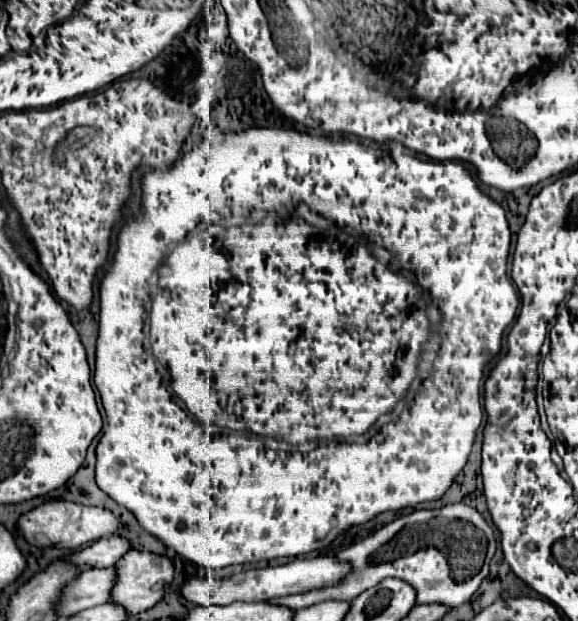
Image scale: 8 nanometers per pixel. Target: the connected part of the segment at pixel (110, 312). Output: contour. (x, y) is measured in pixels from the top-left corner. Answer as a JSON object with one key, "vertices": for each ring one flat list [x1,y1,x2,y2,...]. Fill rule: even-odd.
{"vertices":[[211,114,211,124,210,124,210,125,199,125,199,124,197,124,197,125,195,125,195,126,194,126,194,127,193,127,193,129,194,129,194,128,195,128,195,127,197,127,197,126,199,126,199,127,200,127,200,128,201,128,201,129,202,129,202,131,203,131,203,132,202,132,202,137,201,137,201,138,199,138,199,139,196,139,196,140,195,140,195,141,194,141,194,142,192,142,192,143,190,143,190,148,189,148,189,150,188,150,188,151,186,151,186,153,183,153,183,155,182,155,182,146,181,146,181,150,180,150,180,156,179,156,179,158,178,158,178,159,177,159,177,161,175,161,175,163,173,163,173,164,172,164,172,165,171,165,171,166,165,166,165,167,155,167,155,169,153,169,153,167,149,167,149,165,139,165,139,166,138,166,138,168,137,168,137,169,140,169,140,170,141,170,141,173,142,173,142,177,141,177,141,185,140,185,140,188,139,188,139,191,140,191,140,204,139,204,139,215,133,215,133,217,131,217,131,219,129,219,129,221,127,221,127,223,125,223,125,227,123,227,123,229,121,229,121,231,119,231,119,235,117,235,117,251,115,251,115,257,117,257,117,259,113,259,113,267,109,267,109,269,107,269,107,271,105,271,105,275,103,275,103,277,101,277,101,281,99,281,99,335,97,335,97,351,95,351,95,375,93,375,93,381,95,381,95,385,97,385,97,389,99,389,99,393,101,393,101,403,103,403,103,409,105,409,105,417,107,417,107,423,105,423,105,429,103,429,103,435,101,435,101,439,99,439,99,445,97,445,97,449,95,449,95,453,97,453,97,467,95,467,95,481,97,481,97,485,99,485,99,489,101,489,101,491,105,491,105,493,107,493,107,495,109,495,109,497,111,497,111,499,113,499,113,501,115,501,115,503,117,503,117,505,121,505,121,507,125,507,125,509,127,509,127,511,129,511,129,513,133,513,133,517,135,517,135,519,137,519,137,523,139,523,139,525,141,525,141,529,143,529,143,531,145,531,145,533,149,533,149,535,153,535,153,537,155,537,155,539,159,539,159,541,161,541,161,543,163,543,163,545,165,545,165,547,167,547,167,549,173,549,173,551,175,551,175,553,177,553,177,555,179,555,179,557,181,557,181,559,185,559,185,561,191,561,191,563,195,563,195,565,201,565,201,567,205,567,205,569,209,569,209,571,217,571,217,569,223,569,223,567,229,567,229,565,243,565,243,563,259,563,259,561,271,561,271,559,279,559,279,557,299,557,299,555,305,555,305,553,311,553,311,551,319,551,319,549,325,549,325,547,329,547,329,545,331,545,331,543,333,543,333,541,335,541,335,539,337,539,337,537,339,537,339,535,337,535,337,531,341,531,341,527,349,527,349,523,361,523,361,525,363,525,363,523,367,523,367,521,371,521,371,519,373,519,373,517,377,517,377,515,379,515,379,513,385,513,385,511,401,511,401,509,413,509,413,507,417,507,417,505,419,505,419,503,425,503,425,501,437,501,437,499,441,499,441,497,443,497,443,495,445,495,445,493,447,493,447,489,449,489,449,487,451,487,451,485,453,485,453,481,455,481,455,477,457,477,457,475,459,475,459,473,461,473,461,471,463,471,463,467,465,467,465,463,467,463,467,459,469,459,469,453,471,453,471,447,473,447,473,443,474,443,474,441,475,441,475,435,476,435,476,433,477,433,477,429,479,429,479,425,481,425,481,421,483,421,483,413,484,413,484,412,483,412,483,408,482,408,482,409,481,409,481,400,480,400,480,395,481,395,481,388,482,388,482,379,483,379,483,371,485,371,485,367,487,367,487,361,491,361,491,359,493,359,493,357,495,357,495,355,499,355,499,351,501,351,501,339,503,339,503,331,505,331,505,329,507,329,507,325,509,325,509,323,511,323,511,321,513,321,513,319,515,319,515,318,516,318,516,315,517,315,517,311,518,311,518,307,519,307,519,296,518,296,518,293,517,293,517,291,515,291,515,287,514,287,514,286,513,286,513,284,512,284,512,282,511,282,511,280,510,280,510,278,509,278,509,277,508,277,508,274,507,274,507,258,508,258,508,257,509,257,509,247,511,247,511,229,509,229,509,221,507,221,507,215,505,215,505,209,503,209,503,207,501,207,501,205,499,205,499,203,495,203,495,201,493,201,493,199,491,199,491,197,487,197,487,195,485,195,485,193,483,193,483,191,481,191,481,189,479,189,479,187,477,187,477,181,475,181,475,179,473,179,473,175,471,175,471,171,469,171,469,167,467,167,467,165,465,165,465,163,461,163,461,161,447,161,447,163,435,163,435,161,425,161,425,159,421,159,421,157,415,157,415,155,409,155,409,153,401,153,401,155,393,155,393,153,387,153,387,151,383,151,383,149,379,149,379,147,371,147,371,145,367,145,367,144,365,144,365,143,364,143,364,142,362,142,362,143,361,143,361,140,360,140,360,139,357,139,357,137,355,137,355,135,343,135,343,134,330,134,330,135,326,135,326,134,317,134,317,133,306,133,306,132,299,132,299,131,295,131,295,129,273,129,273,127,251,127,251,129,245,129,245,131,237,131,237,133,219,133,219,131,215,131,215,129,212,129,212,114],[269,211,275,211,275,213,277,213,277,215,283,215,283,217,263,217,263,219,251,219,251,217,250,217,250,216,252,216,252,215,259,215,259,214,261,214,261,212,266,212,266,213,269,213],[375,246,377,246,377,247,382,247,382,246,383,246,383,247,387,247,387,249,389,249,389,251,391,251,391,253,393,253,393,263,395,263,395,265,397,265,397,267,399,267,399,269,405,269,405,271,415,271,415,279,417,279,417,283,419,283,419,285,421,285,421,287,423,287,423,289,429,289,429,291,431,291,431,293,433,293,433,299,435,299,435,303,437,303,437,307,439,307,439,309,441,309,441,311,443,311,443,333,445,333,445,341,443,341,443,347,441,347,441,351,439,351,439,355,437,355,437,359,435,359,435,365,433,365,433,377,431,377,431,379,427,379,427,380,424,380,424,381,423,381,423,382,422,382,422,383,421,383,421,389,418,389,418,390,417,390,417,391,416,391,416,392,415,392,415,393,414,393,414,397,413,397,413,400,411,400,411,401,409,401,409,403,406,403,406,407,405,407,405,409,404,409,404,411,403,411,403,412,402,412,402,413,401,413,401,415,400,415,400,416,399,416,399,418,398,418,398,420,397,420,397,421,395,421,395,422,394,422,394,423,389,423,389,425,383,425,383,426,382,426,382,427,381,427,381,428,380,428,380,429,379,429,379,430,378,430,378,432,377,432,377,433,376,433,376,434,375,434,375,437,373,437,373,439,371,439,371,441,369,441,369,443,367,443,367,445,365,445,365,447,357,447,357,446,356,446,356,447,347,447,347,446,348,446,348,445,349,445,349,443,348,443,348,442,345,442,345,441,344,441,344,440,340,440,340,441,337,441,337,442,336,442,336,441,334,441,334,442,331,442,331,443,330,443,330,444,328,444,328,445,326,445,326,444,325,444,325,445,320,445,320,446,319,446,319,447,318,447,318,448,317,448,317,449,315,449,315,451,311,451,311,453,307,453,307,457,305,457,305,455,301,455,301,453,285,453,285,451,271,451,271,449,265,449,265,442,264,442,264,440,263,440,263,439,262,439,262,438,260,438,260,437,253,437,253,435,265,435,265,437,271,437,271,439,279,439,279,441,285,441,285,443,289,443,289,445,301,445,301,443,307,443,307,441,313,441,313,443,317,443,317,441,321,441,321,439,335,439,335,437,349,437,349,435,365,435,365,431,369,431,369,429,371,429,371,427,373,427,373,425,375,425,375,423,377,423,377,419,379,419,379,417,381,417,381,415,385,415,385,413,389,413,389,411,393,411,393,409,395,409,395,407,397,407,397,403,403,403,403,401,405,401,405,397,407,397,407,393,409,393,409,389,411,389,411,383,413,383,413,379,415,379,415,377,417,377,417,365,419,365,419,357,421,357,421,355,423,355,423,353,425,353,425,345,427,345,427,341,429,341,429,337,431,337,431,323,429,323,429,319,427,319,427,315,426,315,426,313,425,313,425,309,427,309,427,306,428,306,428,304,427,304,427,302,426,302,426,299,425,299,425,298,423,298,423,296,424,296,424,292,423,292,423,291,422,291,422,292,421,292,421,289,420,289,420,288,419,288,419,287,418,287,418,286,417,286,417,284,415,284,415,282,414,282,414,281,413,281,413,280,411,280,411,279,407,279,407,277,403,277,403,275,399,275,399,273,397,273,397,269,395,269,395,271,393,271,393,269,389,269,389,267,385,267,385,263,381,263,381,261,379,261,379,259,377,259,377,257,375,257,375,255,373,255,373,249,371,249,371,248,374,248,374,247,375,247],[151,269,159,269,159,281,157,281,157,287,159,287,159,289,157,289,157,295,155,295,155,297,153,297,153,305,151,305,151,309,149,309,149,319,151,319,151,327,149,327,149,343,151,343,151,351,153,351,153,355,155,355,155,359,157,359,157,363,159,363,159,365,163,365,163,367,165,367,165,369,167,369,167,373,169,373,169,385,171,385,171,389,173,389,173,393,175,393,175,395,177,395,177,397,179,397,179,399,181,399,181,401,183,401,183,403,185,403,185,407,187,407,187,409,189,409,189,413,191,413,191,415,195,415,195,417,197,417,197,421,201,421,201,423,213,423,213,425,215,425,215,427,233,427,233,431,249,431,249,434,246,434,246,433,221,433,221,435,217,435,217,437,213,437,213,435,209,435,209,433,207,433,207,431,205,431,205,427,203,427,203,425,201,425,201,423,197,423,197,421,195,421,195,419,193,419,193,417,191,417,191,415,189,415,189,413,187,413,187,411,183,411,183,409,179,409,179,407,177,407,177,405,175,405,175,403,173,403,173,399,171,399,171,395,169,395,169,393,167,393,167,389,165,389,165,385,163,385,163,381,161,381,161,377,159,377,159,375,157,375,157,371,155,371,155,359,153,359,153,355,147,355,147,353,145,353,145,349,143,349,143,339,145,339,145,335,143,335,143,319,145,319,145,318,147,318,147,312,146,312,146,307,145,307,145,305,146,305,146,301,148,301,148,300,150,300,150,299,151,299,151,296,150,296,150,294,149,294,149,293,147,293,147,279,149,279,149,275,151,275],[345,495,353,495,353,503,341,503,341,499,345,499]]}

